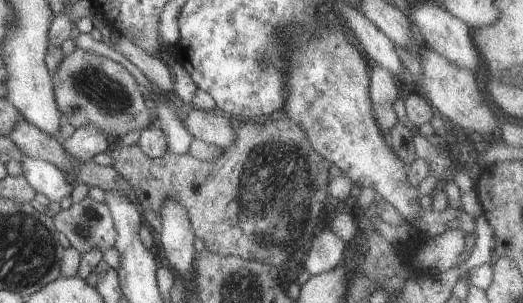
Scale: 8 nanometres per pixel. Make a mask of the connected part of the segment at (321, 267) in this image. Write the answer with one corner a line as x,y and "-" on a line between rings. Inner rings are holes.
330,228
318,232
310,241
301,260
311,275
329,272
341,263
347,245
-
306,260
306,261
305,261

